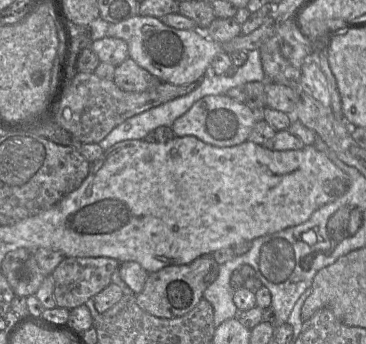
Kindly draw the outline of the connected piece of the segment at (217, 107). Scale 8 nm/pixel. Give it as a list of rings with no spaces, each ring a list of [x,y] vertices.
[[[209,95],[196,101],[185,114],[177,118],[172,125],[172,130],[176,137],[194,136],[216,147],[231,147],[247,141],[259,120],[258,112],[253,111],[245,103],[226,95]]]

